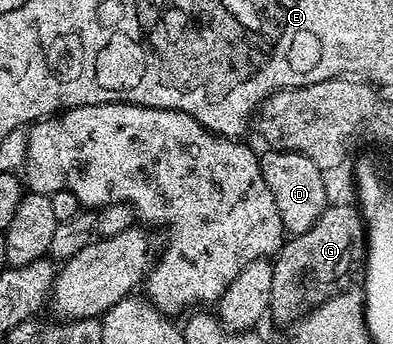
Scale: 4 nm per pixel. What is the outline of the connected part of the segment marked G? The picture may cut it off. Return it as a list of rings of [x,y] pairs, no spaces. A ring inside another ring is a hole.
[[[328,204],[327,209],[317,219],[317,223],[304,233],[294,234],[284,240],[283,248],[273,258],[273,291],[271,292],[270,316],[279,321],[295,323],[316,305],[325,303],[329,298],[336,297],[343,290],[352,288],[355,272],[365,265],[365,250],[367,248],[367,230],[363,214],[354,204]]]

